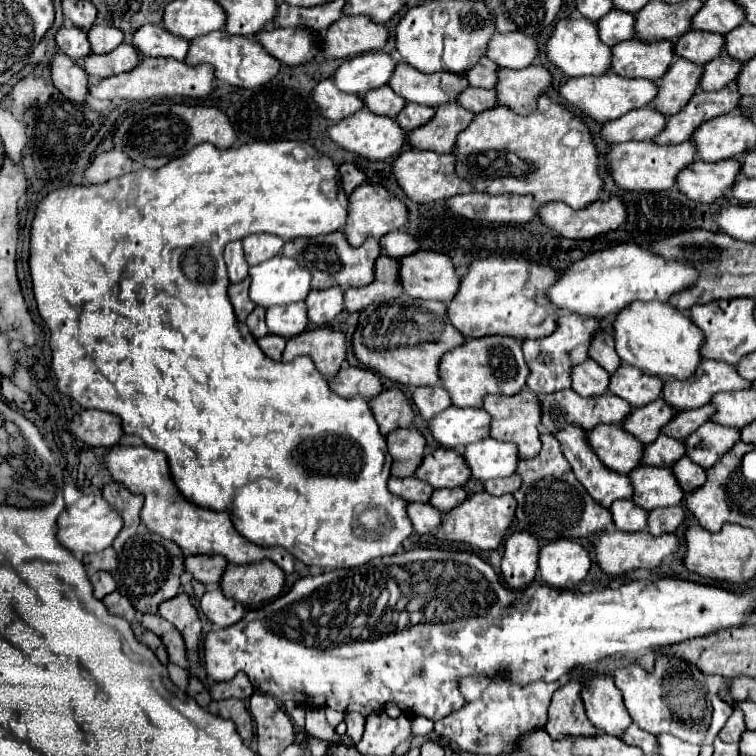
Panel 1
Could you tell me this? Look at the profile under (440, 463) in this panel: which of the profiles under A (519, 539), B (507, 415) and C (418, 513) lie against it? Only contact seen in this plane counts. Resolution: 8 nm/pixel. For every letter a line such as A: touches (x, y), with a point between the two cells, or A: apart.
A: apart
B: apart
C: apart

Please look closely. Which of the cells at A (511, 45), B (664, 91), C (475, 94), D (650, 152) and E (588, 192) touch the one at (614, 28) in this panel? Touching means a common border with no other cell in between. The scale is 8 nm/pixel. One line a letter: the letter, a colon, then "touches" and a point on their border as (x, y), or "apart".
A: apart
B: apart
C: apart
D: apart
E: apart

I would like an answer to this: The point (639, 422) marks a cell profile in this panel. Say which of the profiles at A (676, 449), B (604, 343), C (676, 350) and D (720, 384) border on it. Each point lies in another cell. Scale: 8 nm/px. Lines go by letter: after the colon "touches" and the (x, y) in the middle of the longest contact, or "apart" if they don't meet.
A: touches (654, 439)
B: apart
C: apart
D: touches (669, 403)

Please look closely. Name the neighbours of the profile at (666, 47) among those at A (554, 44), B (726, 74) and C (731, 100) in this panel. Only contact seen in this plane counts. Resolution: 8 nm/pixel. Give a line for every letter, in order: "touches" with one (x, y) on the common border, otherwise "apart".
A: touches (610, 58)
B: apart
C: apart

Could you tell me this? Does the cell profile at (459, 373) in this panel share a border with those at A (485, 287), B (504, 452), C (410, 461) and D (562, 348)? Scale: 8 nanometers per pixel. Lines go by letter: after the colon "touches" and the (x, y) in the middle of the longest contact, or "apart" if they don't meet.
A: touches (496, 334)
B: apart
C: apart
D: touches (525, 363)

